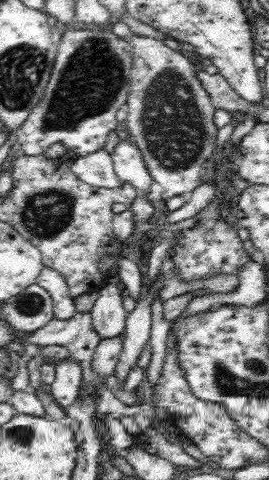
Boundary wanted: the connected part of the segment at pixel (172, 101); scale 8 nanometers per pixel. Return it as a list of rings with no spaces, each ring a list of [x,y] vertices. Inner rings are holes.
[[[136,34],[131,39],[133,47],[132,79],[126,101],[129,113],[127,129],[131,134],[130,140],[137,144],[143,152],[143,158],[150,175],[162,187],[162,197],[167,198],[179,194],[191,194],[201,185],[203,177],[203,162],[207,161],[215,151],[215,141],[219,128],[213,124],[216,108],[209,94],[195,78],[195,72],[189,59],[180,52],[174,52],[157,39],[139,37]]]

